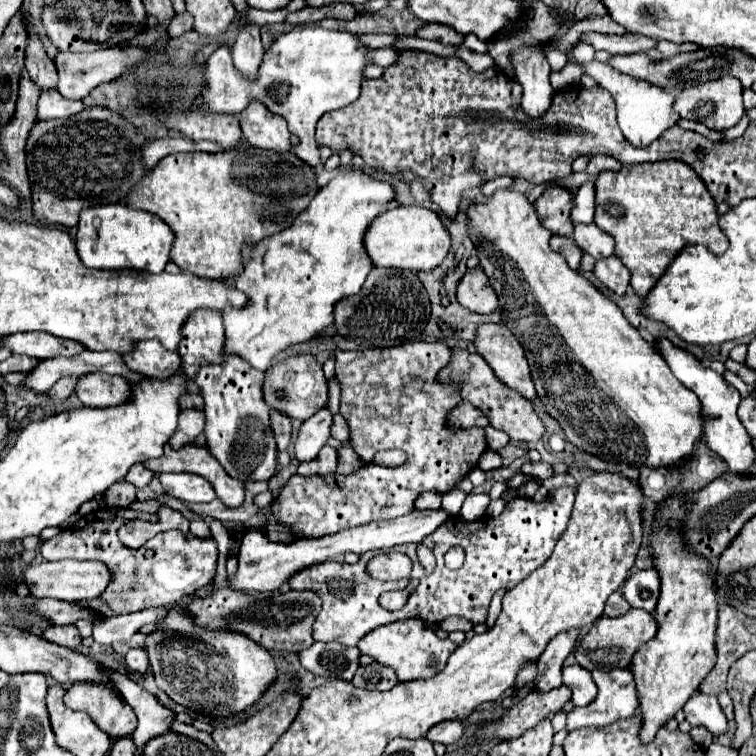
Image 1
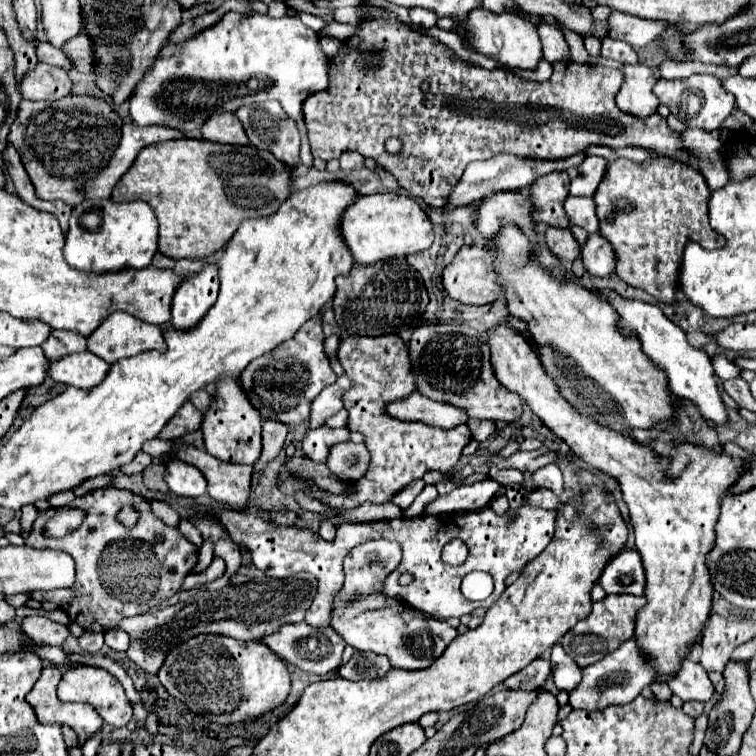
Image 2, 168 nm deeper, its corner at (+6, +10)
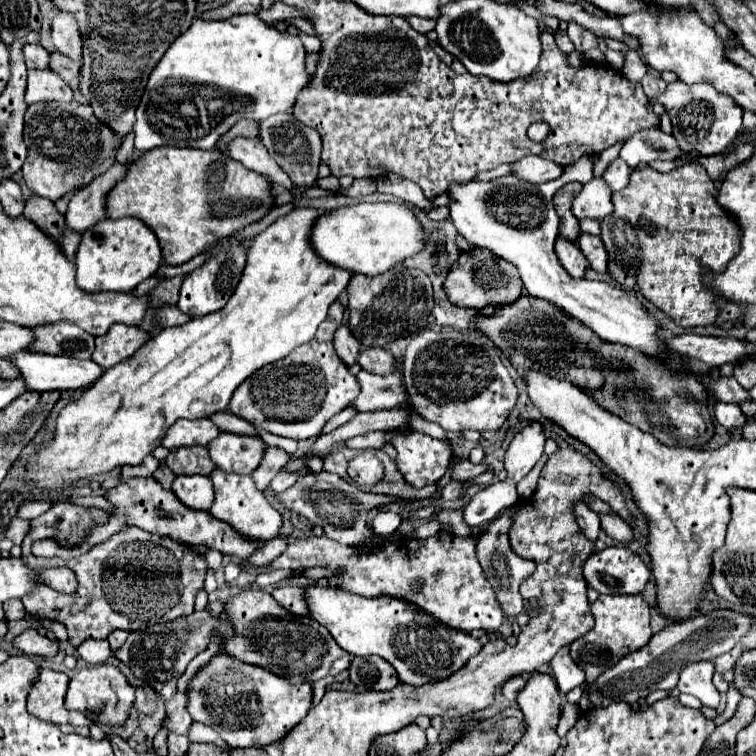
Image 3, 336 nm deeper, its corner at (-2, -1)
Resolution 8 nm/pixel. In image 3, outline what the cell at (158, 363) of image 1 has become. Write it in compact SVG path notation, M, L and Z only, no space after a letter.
M114 323L106 335L96 337L96 351L92 353L92 361L104 369L110 369L116 363L132 357L148 339L148 333L138 327Z

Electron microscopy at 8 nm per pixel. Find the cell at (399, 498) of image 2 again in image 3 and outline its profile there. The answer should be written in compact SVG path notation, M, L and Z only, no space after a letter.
M304 469L302 473L284 473L284 471L280 471L274 479L272 479L272 485L270 485L270 489L272 491L286 491L300 475L304 475L304 473L308 473L308 469Z

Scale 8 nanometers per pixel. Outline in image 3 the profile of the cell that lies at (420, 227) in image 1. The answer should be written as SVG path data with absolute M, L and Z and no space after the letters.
M356 203L338 207L322 213L312 227L310 241L320 259L350 273L364 273L368 277L396 267L406 257L416 255L426 243L422 225L402 203Z

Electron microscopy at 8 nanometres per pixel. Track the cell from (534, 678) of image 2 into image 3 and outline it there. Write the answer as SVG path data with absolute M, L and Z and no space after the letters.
M516 675L516 679L508 679L508 683L504 683L502 687L502 695L508 699L508 701L514 701L516 695L522 691L522 687L526 685L526 675Z

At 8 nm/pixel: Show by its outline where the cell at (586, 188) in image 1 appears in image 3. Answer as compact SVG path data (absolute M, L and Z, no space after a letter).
M616 159L608 165L606 173L602 175L604 181L612 187L612 191L620 191L628 185L628 179L630 179L630 167L622 161L622 159Z

